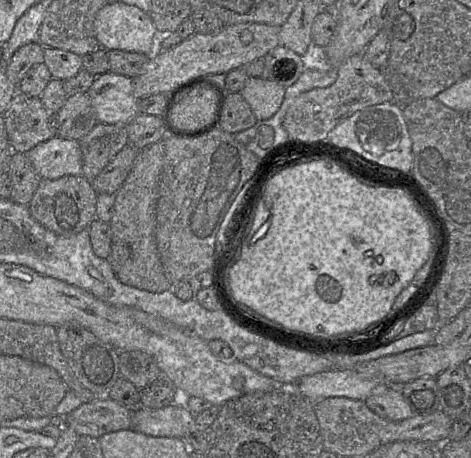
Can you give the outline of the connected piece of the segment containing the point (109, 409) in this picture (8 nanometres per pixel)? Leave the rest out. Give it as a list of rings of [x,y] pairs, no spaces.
[[[102,396],[82,403],[64,420],[79,436],[100,438],[106,433],[132,428],[132,409]]]

